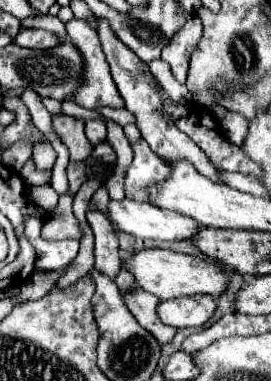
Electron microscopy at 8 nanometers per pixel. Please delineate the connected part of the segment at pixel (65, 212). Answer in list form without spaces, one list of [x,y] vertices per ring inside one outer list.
[[[61,195],[59,205],[55,209],[55,217],[49,219],[43,229],[41,229],[41,237],[47,241],[59,239],[77,239],[81,241],[83,231],[81,225],[77,221],[77,217],[73,215],[73,197],[71,195]]]

